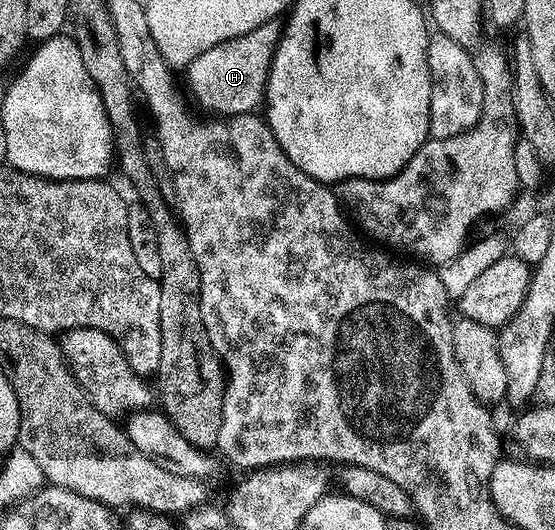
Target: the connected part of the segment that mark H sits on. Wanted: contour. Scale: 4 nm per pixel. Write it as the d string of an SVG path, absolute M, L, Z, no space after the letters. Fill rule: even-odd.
M268 20L263 22L263 26L255 26L255 30L247 30L247 34L239 34L239 38L219 42L219 46L211 46L211 50L203 50L203 54L190 62L183 72L187 92L189 87L188 95L193 95L209 111L206 113L217 118L260 109L265 99L273 55L281 40L281 30L282 25L277 20Z

